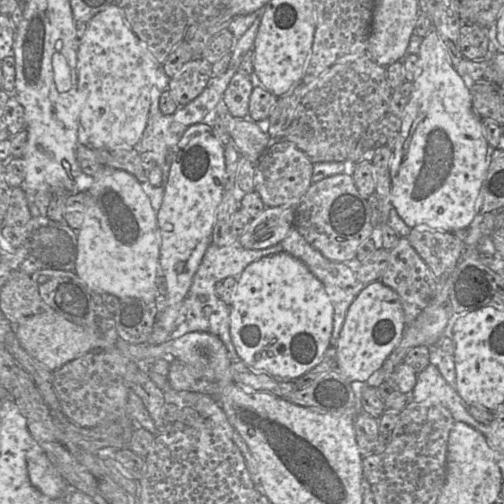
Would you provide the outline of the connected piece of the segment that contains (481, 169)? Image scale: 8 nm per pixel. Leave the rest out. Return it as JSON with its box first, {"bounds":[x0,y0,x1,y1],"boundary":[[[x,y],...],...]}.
{"bounds":[390,30,494,229],"boundary":[[[436,30],[423,38],[418,58],[419,72],[390,160],[391,202],[410,228],[468,229],[482,205],[481,186],[494,148],[483,134],[482,119],[473,110],[470,83],[451,64]]]}

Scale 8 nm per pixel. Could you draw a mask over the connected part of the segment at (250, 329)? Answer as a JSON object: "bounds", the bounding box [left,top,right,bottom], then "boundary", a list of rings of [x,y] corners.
{"bounds":[230,253,334,381],"boundary":[[[277,253],[252,262],[244,269],[237,279],[238,286],[233,303],[230,306],[230,336],[239,358],[256,370],[265,371],[275,378],[287,381],[297,380],[317,366],[322,361],[327,349],[330,347],[334,308],[323,284],[311,273],[306,265],[287,253]]]}

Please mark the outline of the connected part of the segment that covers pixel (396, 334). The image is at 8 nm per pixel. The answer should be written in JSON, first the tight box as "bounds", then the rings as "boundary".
{"bounds":[337,281,406,383],"boundary":[[[381,281],[367,284],[349,307],[337,340],[337,371],[349,382],[366,383],[400,343],[406,326],[398,294]]]}

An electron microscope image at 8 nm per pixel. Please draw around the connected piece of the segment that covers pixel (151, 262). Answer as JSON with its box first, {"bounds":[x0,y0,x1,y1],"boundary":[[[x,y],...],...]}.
{"bounds":[75,166,160,300],"boundary":[[[102,166],[87,192],[89,206],[78,229],[75,274],[93,294],[156,300],[160,232],[157,212],[142,184],[125,170]]]}

